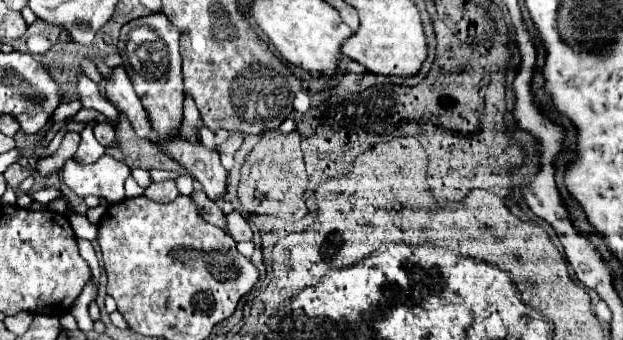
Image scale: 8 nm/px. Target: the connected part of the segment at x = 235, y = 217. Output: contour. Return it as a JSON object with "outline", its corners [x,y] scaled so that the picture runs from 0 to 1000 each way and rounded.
{"outline":[[[369,624],[363,629],[363,682],[379,706],[404,706],[404,671],[398,665],[398,653],[382,629],[382,624]]]}

